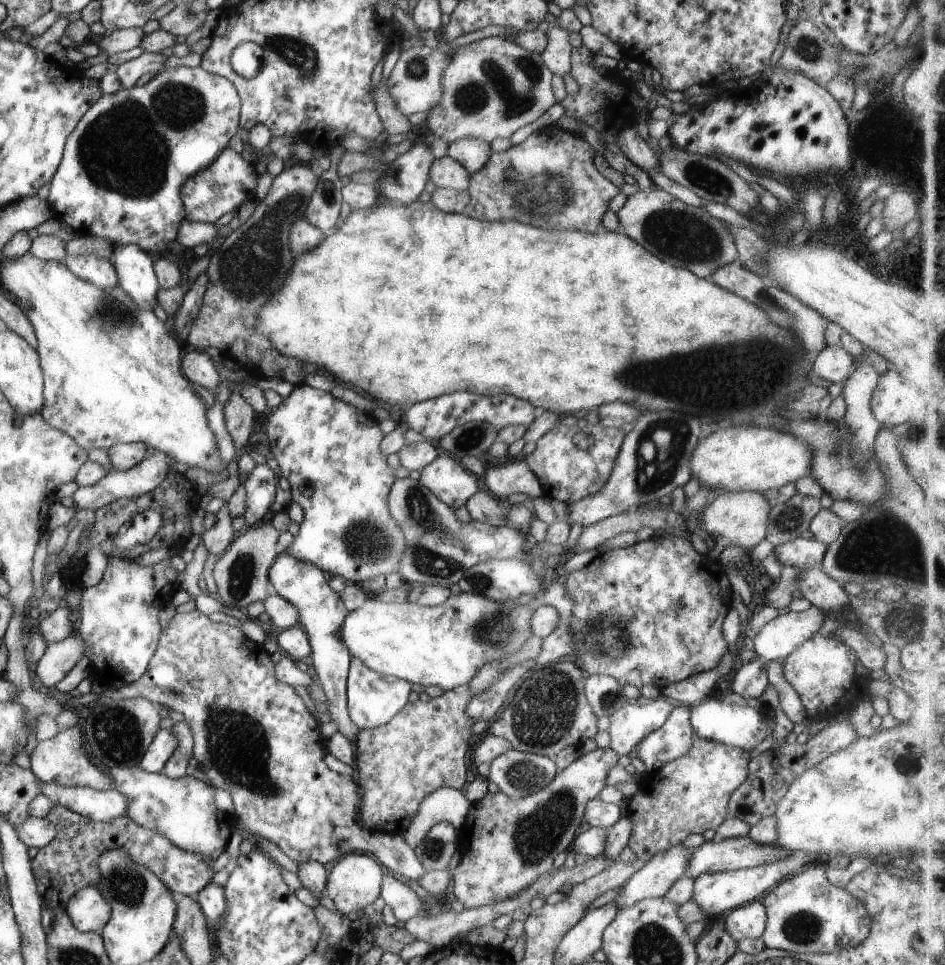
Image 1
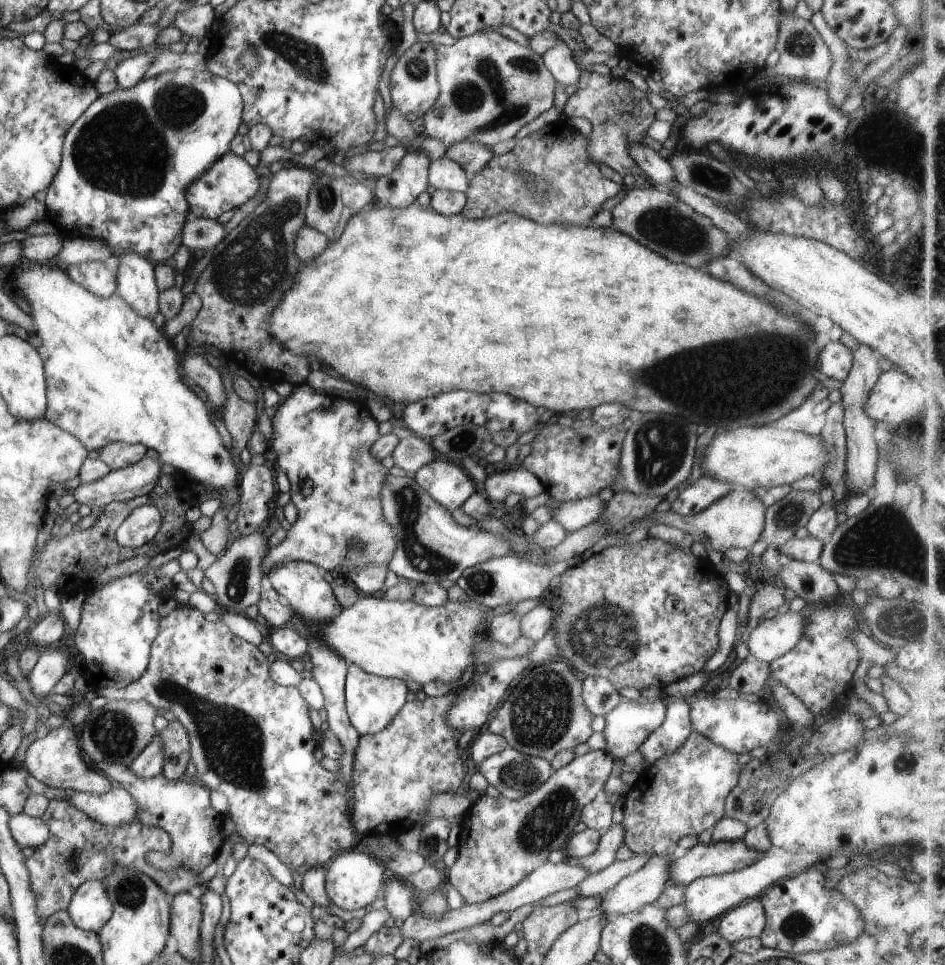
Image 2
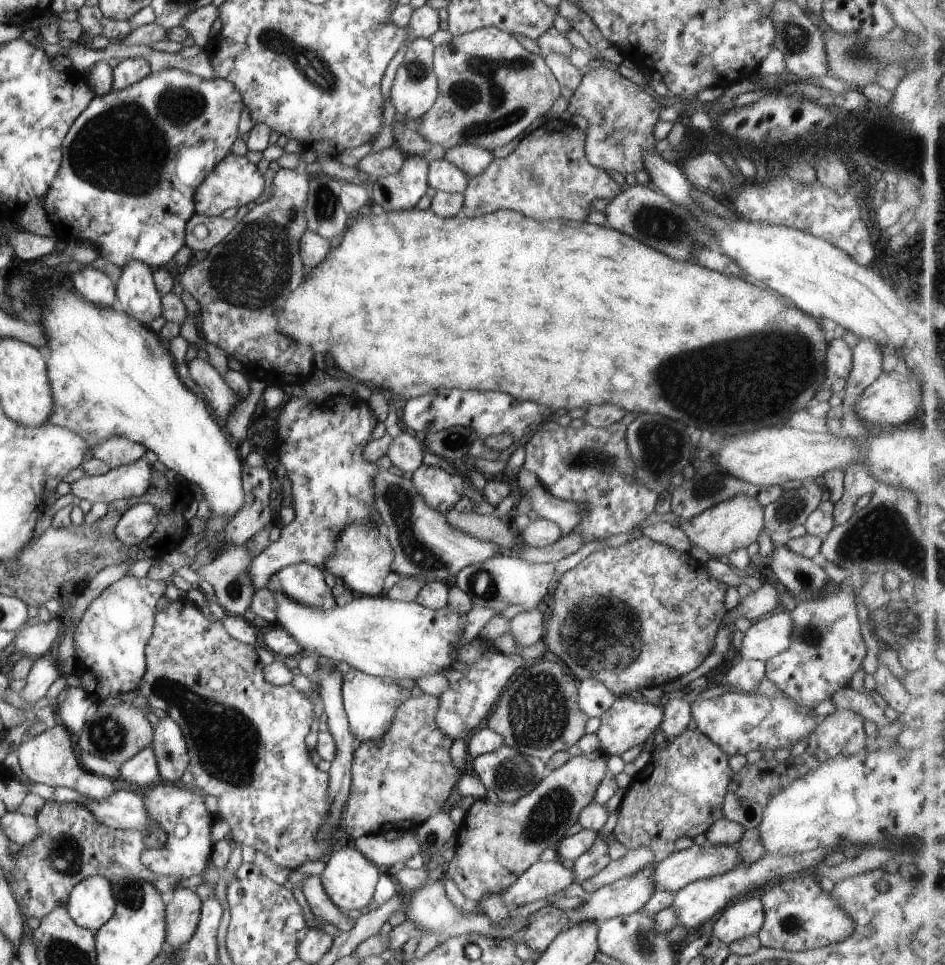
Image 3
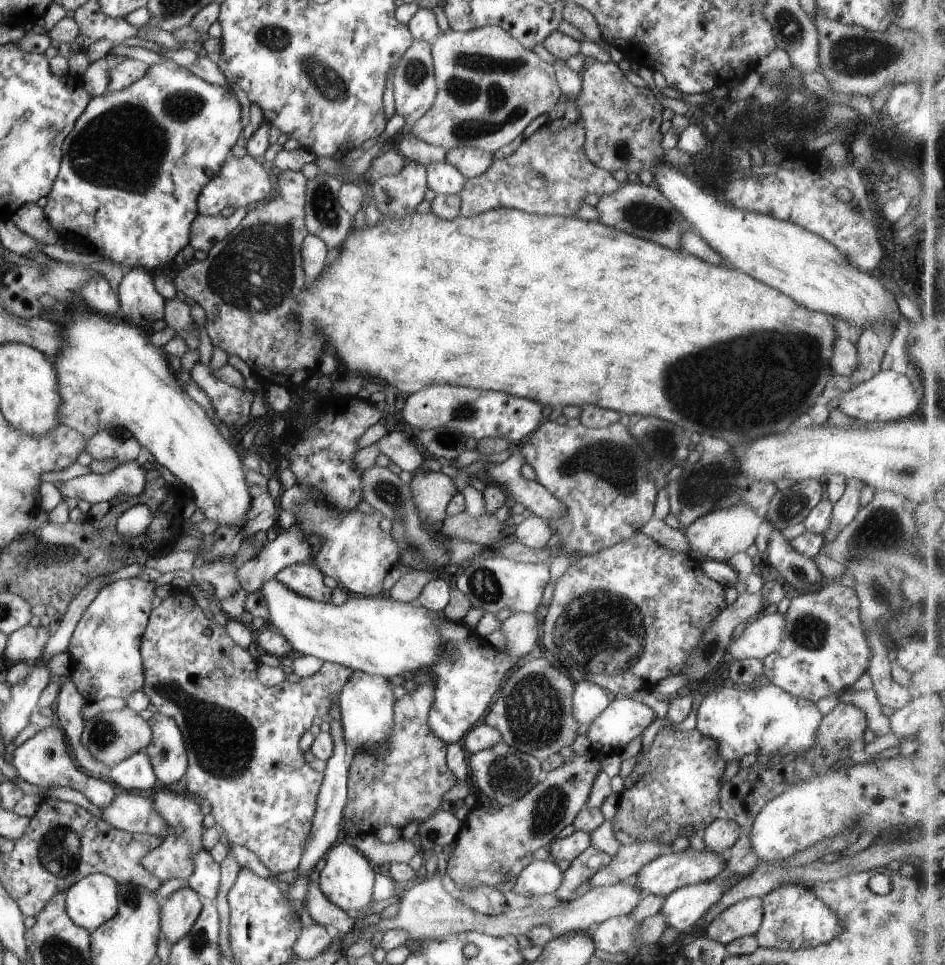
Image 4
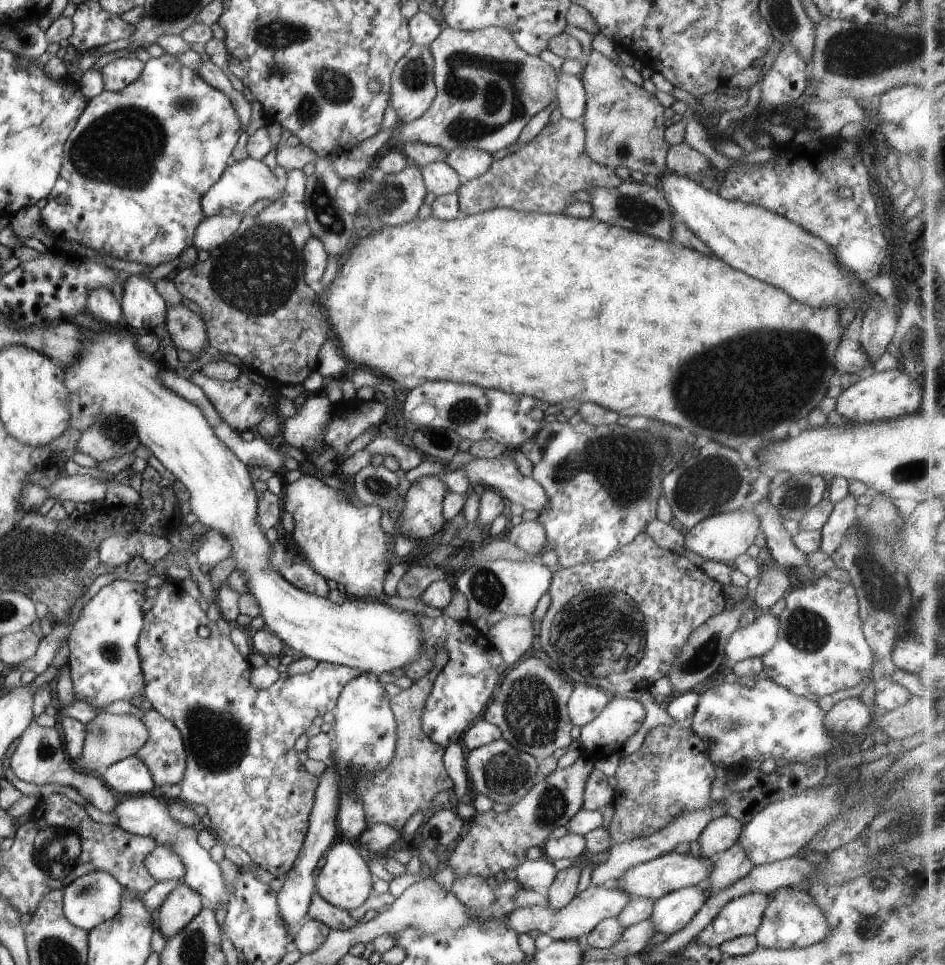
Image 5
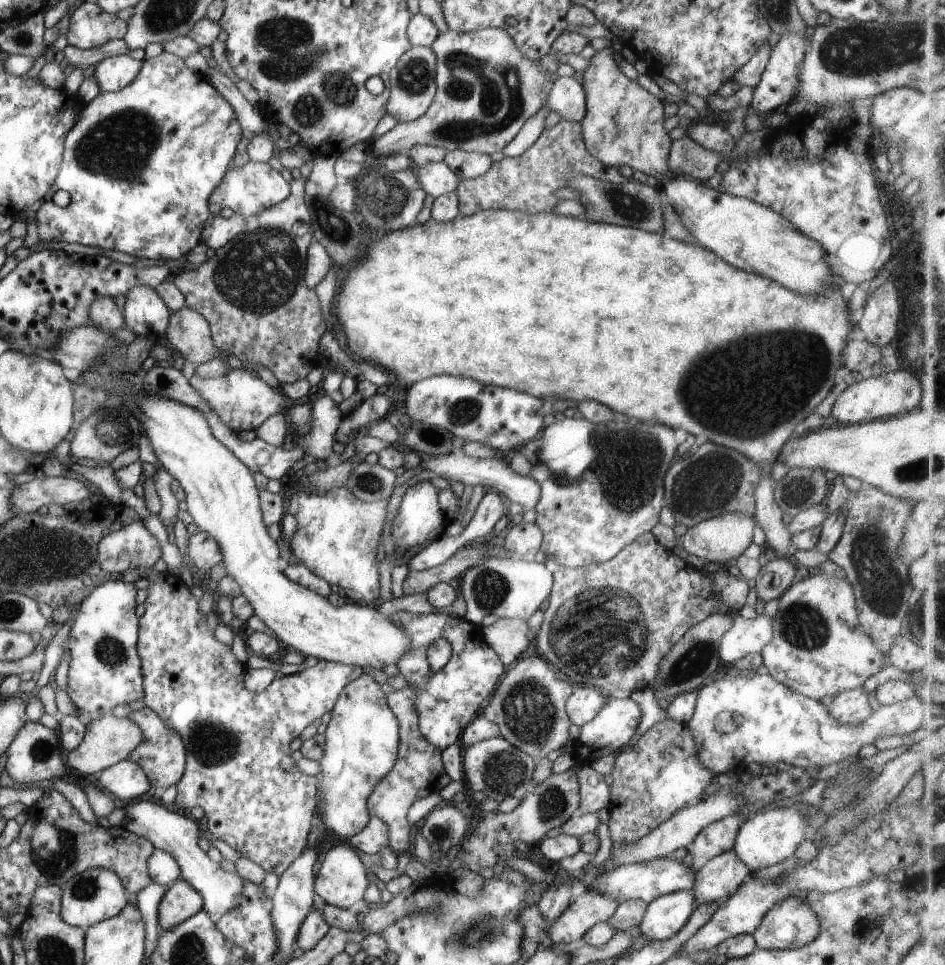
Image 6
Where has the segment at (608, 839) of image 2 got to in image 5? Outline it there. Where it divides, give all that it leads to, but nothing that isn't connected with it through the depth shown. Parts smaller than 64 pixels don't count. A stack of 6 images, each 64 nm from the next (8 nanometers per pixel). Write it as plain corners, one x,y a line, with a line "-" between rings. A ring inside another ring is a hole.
608,851
596,853
595,855
584,852
579,855
577,862
573,866
559,870
546,896
549,902
546,906
554,907
555,909
566,906
577,895
576,887
582,870
590,865
593,868
597,867
608,859

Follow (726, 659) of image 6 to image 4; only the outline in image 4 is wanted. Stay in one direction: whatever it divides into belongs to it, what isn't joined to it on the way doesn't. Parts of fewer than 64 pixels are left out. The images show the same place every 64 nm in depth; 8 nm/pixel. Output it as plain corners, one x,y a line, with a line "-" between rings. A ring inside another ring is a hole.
772,609
763,617
747,625
743,634
729,643
727,658
731,661
738,659
762,661
763,658
776,652
783,643
784,615

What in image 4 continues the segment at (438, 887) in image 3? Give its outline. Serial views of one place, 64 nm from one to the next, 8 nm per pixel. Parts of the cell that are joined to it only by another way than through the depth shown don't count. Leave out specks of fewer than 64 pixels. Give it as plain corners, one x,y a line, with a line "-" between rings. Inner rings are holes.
438,874
430,875
426,879
420,880
414,886
404,892
400,898
400,911
395,918
378,921
373,927
362,929
361,931
352,930
346,935
343,934
342,946
348,948
351,944
362,939
372,939
374,933
386,932
390,929
402,929
408,931
414,939
421,937
445,937
449,934
465,933
476,931
487,934
488,936
501,937
505,934
512,936
522,936
530,931
531,928
540,925
548,925
555,936
563,935
567,932
591,932
597,925
610,917
628,915
631,910
646,896
646,892
639,889
633,879
618,881
611,885
600,885
590,887
590,890
582,896
577,896
572,901
563,903
557,908
545,910
542,907
526,906
524,908
508,908
499,915
487,915
470,908
464,902
452,898
452,896
442,886
441,876

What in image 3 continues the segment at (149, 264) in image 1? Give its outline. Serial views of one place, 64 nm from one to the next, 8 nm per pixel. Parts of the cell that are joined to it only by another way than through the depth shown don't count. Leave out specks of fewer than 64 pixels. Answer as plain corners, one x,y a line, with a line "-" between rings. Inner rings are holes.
138,259
129,260
121,269
116,305
142,324
150,325
162,314
162,294
157,289
154,270

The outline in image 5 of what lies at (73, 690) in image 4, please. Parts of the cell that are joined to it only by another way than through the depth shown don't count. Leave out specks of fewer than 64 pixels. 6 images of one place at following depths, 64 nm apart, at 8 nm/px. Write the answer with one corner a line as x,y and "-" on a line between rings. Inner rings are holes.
65,664
58,673
58,687
56,688
55,701
58,709
56,715
57,727
63,738
66,753
70,760
77,759
83,751
86,736
86,725
72,717
65,716
62,707
74,704
77,698
73,693
73,682
69,675
69,666

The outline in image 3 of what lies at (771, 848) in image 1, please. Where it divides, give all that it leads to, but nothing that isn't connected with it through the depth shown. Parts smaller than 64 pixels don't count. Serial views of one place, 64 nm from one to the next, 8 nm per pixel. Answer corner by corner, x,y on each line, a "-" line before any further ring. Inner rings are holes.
705,844
704,846
692,845
683,849
677,854
672,853
666,857
658,857
655,862
655,871
653,874
653,883
655,890
667,890
675,892
683,886
697,881
698,879
707,879
716,875
724,874
732,869
742,865
743,862
740,853
734,845
715,845

